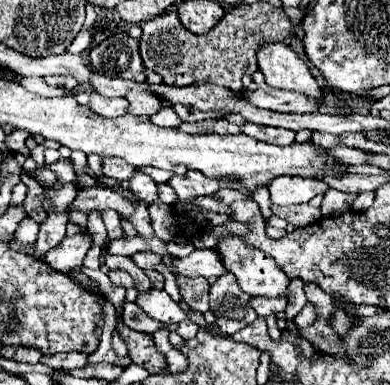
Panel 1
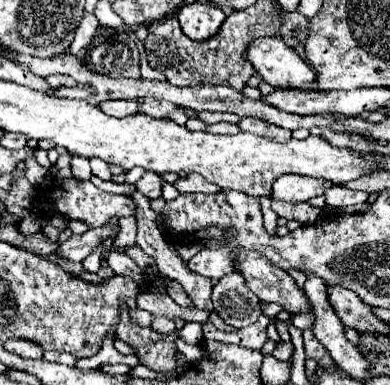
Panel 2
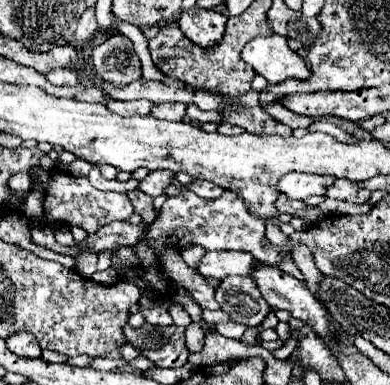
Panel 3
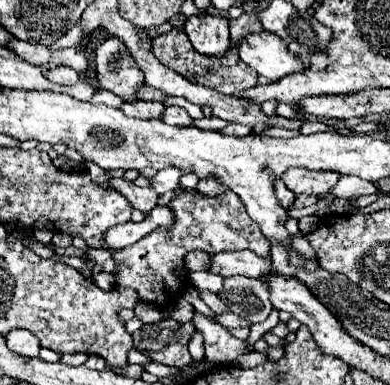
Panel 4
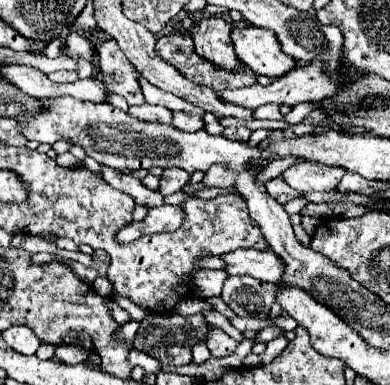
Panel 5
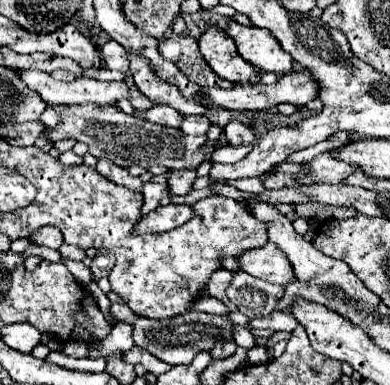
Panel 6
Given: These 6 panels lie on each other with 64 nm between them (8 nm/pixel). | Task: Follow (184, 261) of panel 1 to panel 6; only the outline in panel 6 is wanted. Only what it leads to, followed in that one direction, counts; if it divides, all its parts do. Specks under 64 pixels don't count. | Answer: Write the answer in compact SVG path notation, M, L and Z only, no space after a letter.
M272 244L246 250L234 260L238 264L238 270L234 272L248 272L250 276L280 286L288 286L292 282L292 266L288 264L288 260L284 260L284 254L280 254L278 248L272 248Z

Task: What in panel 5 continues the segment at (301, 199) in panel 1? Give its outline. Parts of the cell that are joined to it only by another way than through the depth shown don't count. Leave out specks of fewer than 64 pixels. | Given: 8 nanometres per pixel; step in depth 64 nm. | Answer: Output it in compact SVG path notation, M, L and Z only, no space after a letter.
M294 164L284 170L284 180L298 192L324 192L334 190L344 176L342 168L324 168L324 164Z

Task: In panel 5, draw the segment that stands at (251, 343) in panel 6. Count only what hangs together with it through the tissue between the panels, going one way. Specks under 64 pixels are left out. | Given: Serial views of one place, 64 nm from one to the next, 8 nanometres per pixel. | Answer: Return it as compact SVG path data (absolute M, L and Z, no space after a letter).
M211 311L211 312L202 312L201 314L206 318L206 320L211 325L221 328L230 337L234 338L237 342L240 343L242 342L242 340L245 339L243 336L243 333L240 332L239 330L236 330L236 328L234 328L232 324L230 324L230 321L228 320L228 318L226 318L219 312Z

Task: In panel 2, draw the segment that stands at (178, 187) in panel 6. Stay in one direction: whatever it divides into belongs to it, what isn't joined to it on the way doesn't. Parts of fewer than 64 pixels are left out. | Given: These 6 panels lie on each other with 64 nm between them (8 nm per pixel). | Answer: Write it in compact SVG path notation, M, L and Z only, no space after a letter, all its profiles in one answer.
M144 172L144 176L134 184L138 192L142 192L146 198L154 200L162 194L162 178L156 172Z

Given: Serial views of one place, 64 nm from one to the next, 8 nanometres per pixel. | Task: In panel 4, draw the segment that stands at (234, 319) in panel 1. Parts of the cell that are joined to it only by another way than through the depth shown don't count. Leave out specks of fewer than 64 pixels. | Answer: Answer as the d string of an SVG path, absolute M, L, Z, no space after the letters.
M246 276L224 278L224 288L218 292L218 296L230 312L252 324L264 322L272 310L272 304L268 300L268 286L264 280Z

